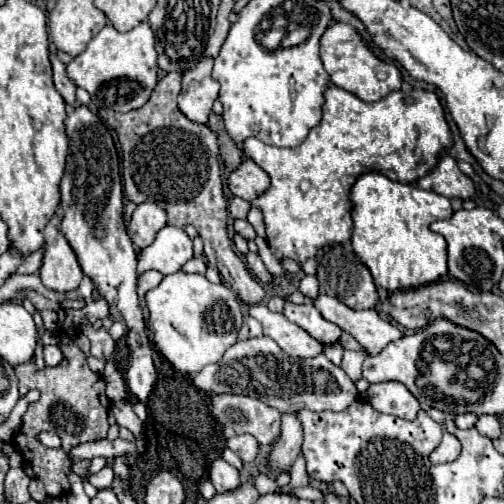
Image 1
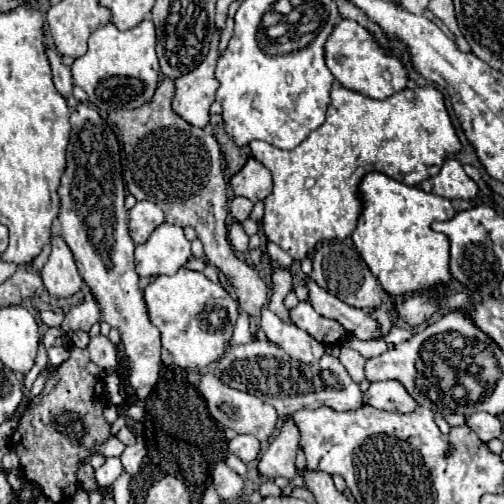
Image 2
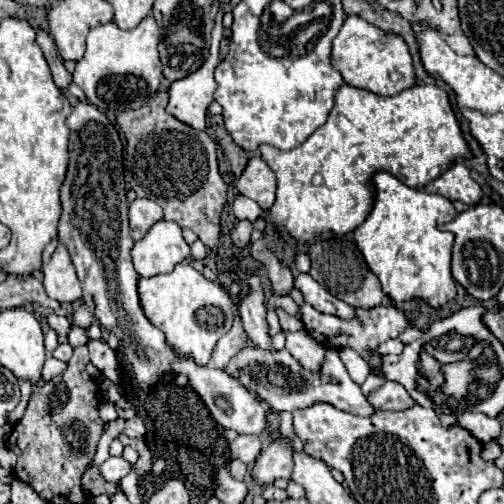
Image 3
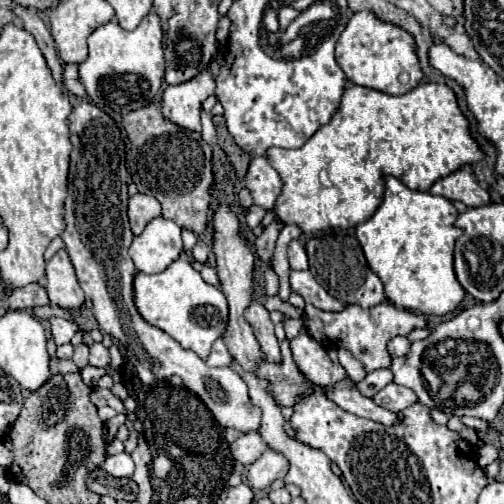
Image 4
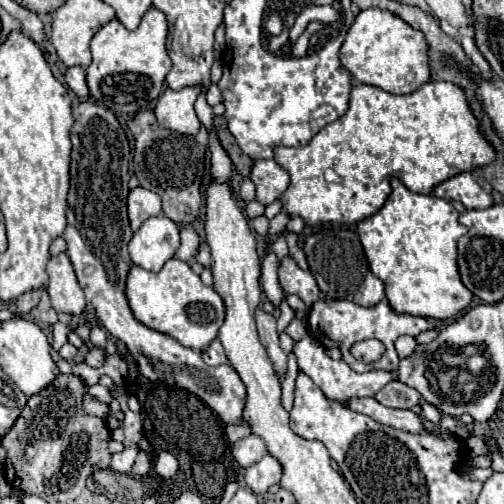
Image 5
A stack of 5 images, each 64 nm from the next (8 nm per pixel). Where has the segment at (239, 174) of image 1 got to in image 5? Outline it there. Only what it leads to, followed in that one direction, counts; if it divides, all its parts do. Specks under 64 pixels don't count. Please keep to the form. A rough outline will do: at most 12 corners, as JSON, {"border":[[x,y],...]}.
{"border":[[258,160],[250,180],[264,206],[288,188],[288,172],[274,160]]}

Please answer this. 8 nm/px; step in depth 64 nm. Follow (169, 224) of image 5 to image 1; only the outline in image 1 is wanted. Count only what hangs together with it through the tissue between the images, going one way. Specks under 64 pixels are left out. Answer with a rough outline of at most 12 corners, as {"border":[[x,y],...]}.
{"border":[[164,226],[140,250],[138,274],[178,272],[192,258],[190,236]]}

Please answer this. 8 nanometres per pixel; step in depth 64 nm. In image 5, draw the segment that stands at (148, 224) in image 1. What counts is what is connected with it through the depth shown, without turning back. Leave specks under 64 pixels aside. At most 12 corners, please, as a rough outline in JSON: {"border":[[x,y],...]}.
{"border":[[136,188],[128,196],[132,230],[162,212],[160,196]]}

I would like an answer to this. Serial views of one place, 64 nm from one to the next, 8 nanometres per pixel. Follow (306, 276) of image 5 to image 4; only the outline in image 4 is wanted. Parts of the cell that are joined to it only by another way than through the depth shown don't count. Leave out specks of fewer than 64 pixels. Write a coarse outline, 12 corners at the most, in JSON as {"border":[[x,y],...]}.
{"border":[[290,272],[290,288],[306,304],[326,312],[346,306],[330,296],[310,272]]}

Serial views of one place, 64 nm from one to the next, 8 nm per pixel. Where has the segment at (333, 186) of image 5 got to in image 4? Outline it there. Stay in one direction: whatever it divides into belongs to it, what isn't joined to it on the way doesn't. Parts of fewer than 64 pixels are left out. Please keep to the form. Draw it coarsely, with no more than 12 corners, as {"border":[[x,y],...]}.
{"border":[[346,84],[302,148],[270,148],[274,206],[348,230],[384,176],[426,192],[484,154],[454,92]]}

